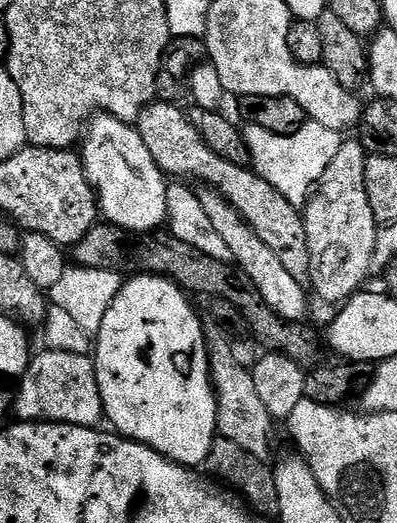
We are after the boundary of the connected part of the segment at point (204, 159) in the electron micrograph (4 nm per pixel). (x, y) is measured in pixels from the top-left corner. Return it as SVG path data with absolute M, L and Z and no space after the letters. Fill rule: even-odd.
M156 101L146 107L137 120L137 129L149 148L149 153L153 153L153 161L157 161L163 174L168 177L182 177L184 180L200 179L203 185L217 189L220 195L227 198L228 203L239 210L241 217L255 230L257 237L265 241L265 245L276 249L306 248L307 234L303 228L300 208L287 201L250 166L233 165L233 161L217 157L217 153L213 153L213 149L205 145L201 133L197 133L191 123L190 114L181 108L182 106L173 103Z

